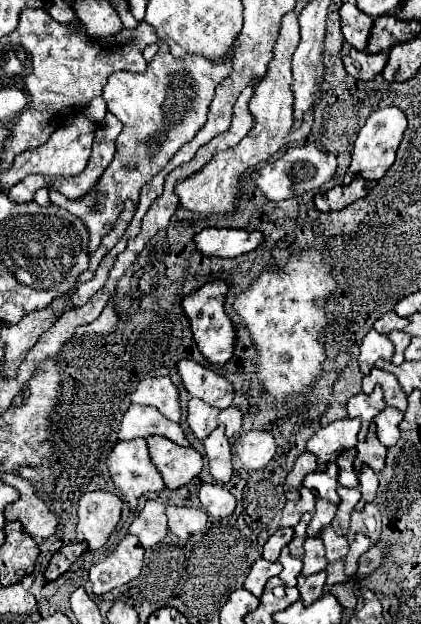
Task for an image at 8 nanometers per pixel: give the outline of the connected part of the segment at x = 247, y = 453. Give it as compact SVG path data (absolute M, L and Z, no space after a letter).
M249 431L235 439L235 453L249 469L265 467L275 455L275 439L267 431Z

